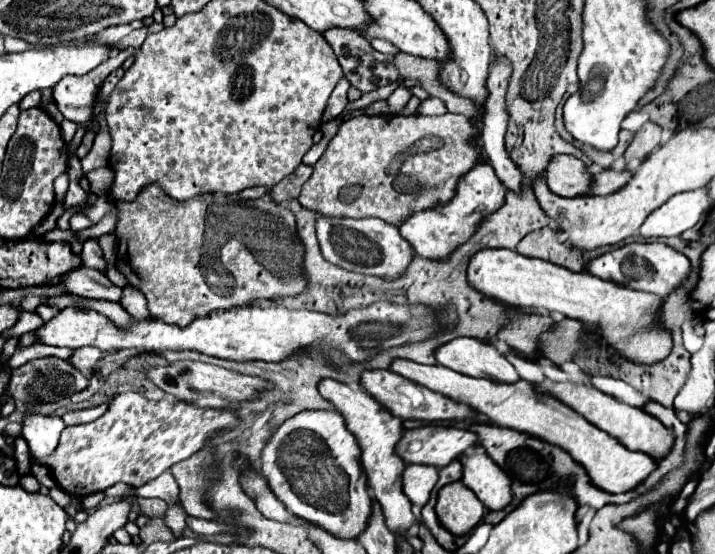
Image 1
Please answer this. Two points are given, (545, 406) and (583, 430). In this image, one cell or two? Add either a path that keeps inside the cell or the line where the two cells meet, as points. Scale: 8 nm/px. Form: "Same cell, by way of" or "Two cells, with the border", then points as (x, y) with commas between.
Same cell, by way of (563, 419)

